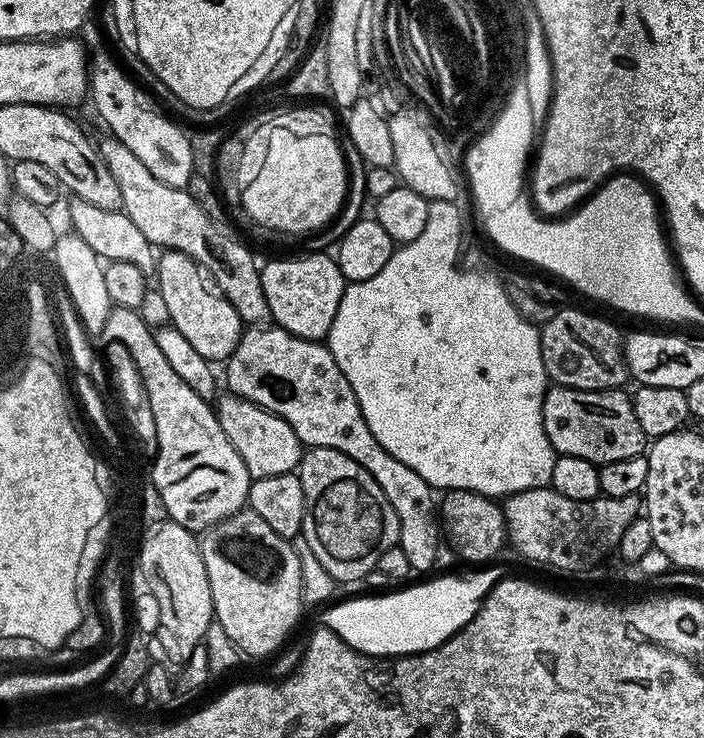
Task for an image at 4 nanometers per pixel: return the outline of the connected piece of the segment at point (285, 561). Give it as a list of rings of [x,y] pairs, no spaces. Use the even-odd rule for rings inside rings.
[[[241,510],[235,512],[232,516],[227,516],[225,520],[220,520],[217,524],[213,524],[199,537],[200,549],[202,550],[202,562],[206,562],[206,578],[210,578],[210,594],[212,595],[212,611],[214,613],[215,623],[222,626],[222,630],[226,630],[226,634],[230,638],[230,642],[236,645],[241,653],[244,652],[248,656],[268,656],[271,652],[276,652],[284,644],[284,639],[291,634],[296,628],[296,623],[300,620],[300,611],[306,607],[304,599],[304,570],[300,566],[300,555],[296,553],[295,547],[289,541],[282,539],[278,534],[274,534],[274,530],[270,530],[270,526],[266,526],[266,522],[262,522],[262,518],[258,518],[258,514],[254,514],[250,510]]]

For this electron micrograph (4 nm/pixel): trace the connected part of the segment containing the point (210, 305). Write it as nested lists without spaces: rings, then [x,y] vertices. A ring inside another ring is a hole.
[[[161,251],[156,261],[154,284],[170,310],[171,327],[178,329],[202,358],[213,362],[227,361],[240,341],[242,321],[230,301],[210,287],[200,265],[181,252]]]

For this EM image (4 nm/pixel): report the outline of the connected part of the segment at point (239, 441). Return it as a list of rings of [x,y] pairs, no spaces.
[[[231,394],[222,396],[214,404],[216,417],[226,438],[230,438],[230,446],[238,450],[248,475],[253,480],[274,478],[274,474],[286,474],[299,469],[302,445],[300,439],[294,434],[294,430],[290,430],[285,420],[240,396]]]

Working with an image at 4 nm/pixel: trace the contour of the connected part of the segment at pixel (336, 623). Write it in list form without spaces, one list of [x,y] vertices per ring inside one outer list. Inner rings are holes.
[[[496,565],[464,576],[440,576],[398,592],[366,594],[370,596],[346,600],[327,612],[325,627],[338,634],[351,648],[369,656],[398,658],[428,652],[464,628],[493,586],[505,579],[506,572]]]

